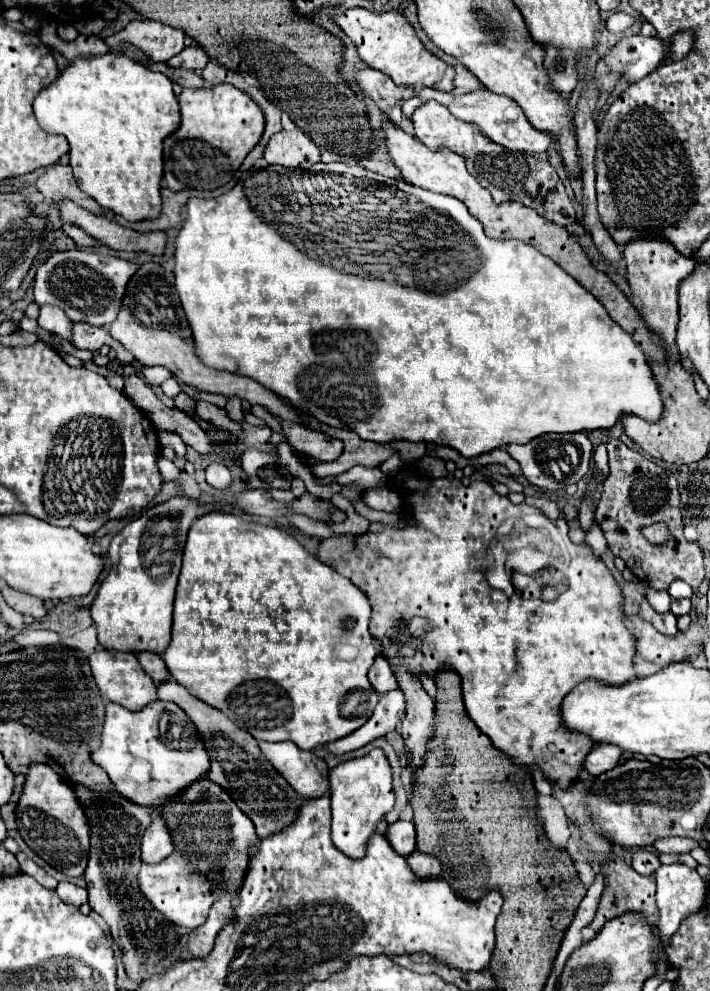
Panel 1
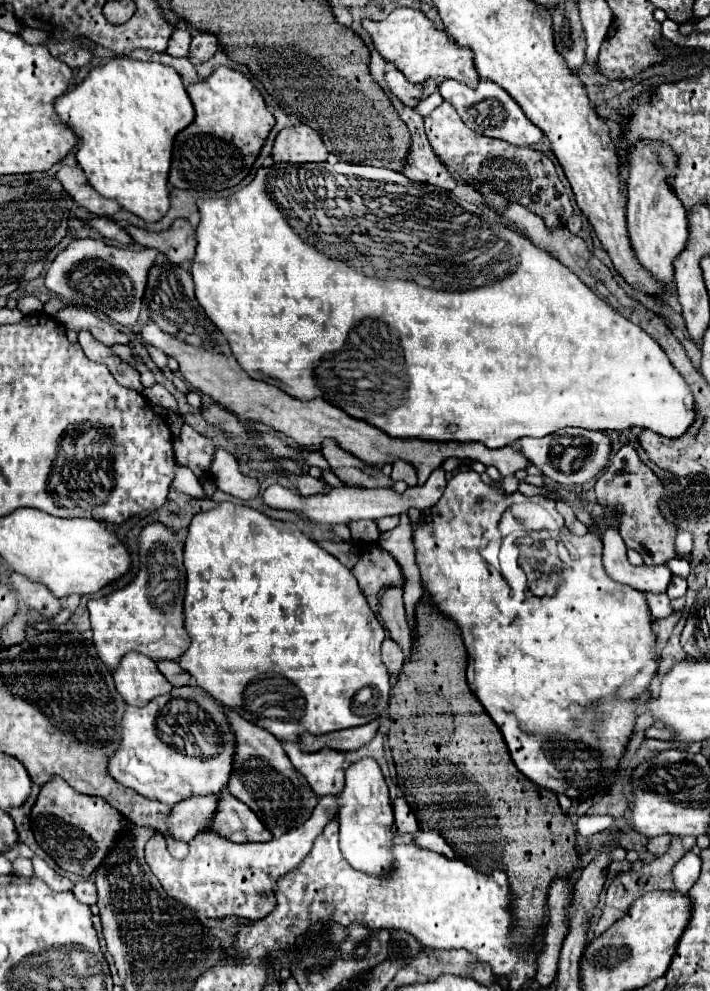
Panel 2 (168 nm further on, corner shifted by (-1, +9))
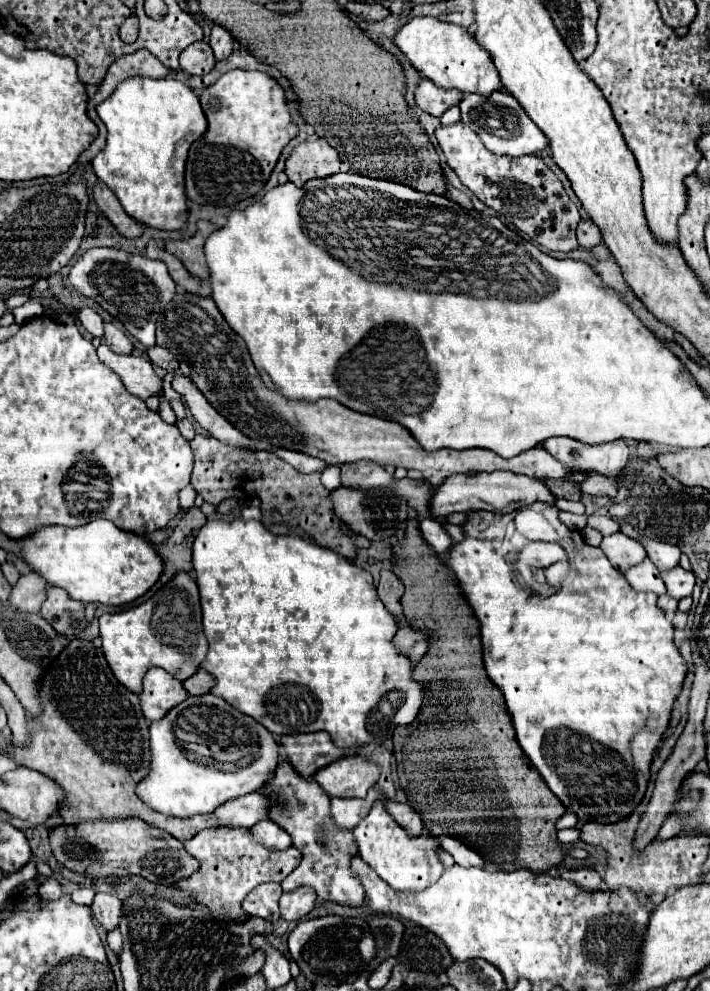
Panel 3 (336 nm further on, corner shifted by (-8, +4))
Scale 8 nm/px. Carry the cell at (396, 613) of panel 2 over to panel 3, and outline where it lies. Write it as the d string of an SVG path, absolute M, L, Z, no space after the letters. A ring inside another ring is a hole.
M387 569L381 571L381 581L379 581L379 585L377 585L377 595L379 595L379 599L383 601L385 609L387 609L393 617L401 617L401 615L403 615L403 607L401 607L403 583L401 583L401 579L399 579L395 573L391 573L391 571L387 571Z

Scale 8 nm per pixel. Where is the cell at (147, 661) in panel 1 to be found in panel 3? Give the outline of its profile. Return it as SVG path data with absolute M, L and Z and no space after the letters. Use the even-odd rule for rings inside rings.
M197 669L197 675L191 675L189 679L183 681L183 687L187 689L189 695L205 695L213 685L215 685L213 677L203 669Z

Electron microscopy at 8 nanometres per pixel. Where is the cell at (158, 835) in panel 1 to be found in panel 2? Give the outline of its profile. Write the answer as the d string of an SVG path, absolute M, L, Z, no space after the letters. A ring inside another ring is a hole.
M194 796L178 802L170 814L170 834L178 840L192 840L202 830L208 830L214 814L218 812L216 796Z

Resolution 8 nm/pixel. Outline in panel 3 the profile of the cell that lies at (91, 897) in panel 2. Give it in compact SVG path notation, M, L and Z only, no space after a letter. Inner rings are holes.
M97 893L91 903L91 911L93 911L95 919L109 931L119 925L121 901L119 901L119 897L115 897L111 893Z

